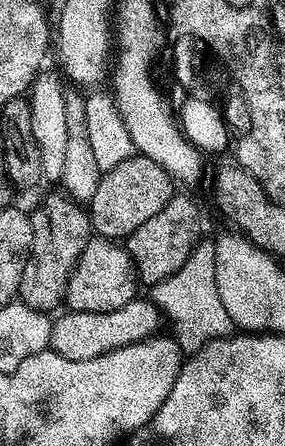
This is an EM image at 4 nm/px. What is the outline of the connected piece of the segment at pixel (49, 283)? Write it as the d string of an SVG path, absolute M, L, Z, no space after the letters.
M67 193L48 194L33 210L30 210L34 244L26 260L26 272L22 272L19 301L32 309L52 312L64 301L66 284L82 248L94 237L92 219L87 209L75 197Z

